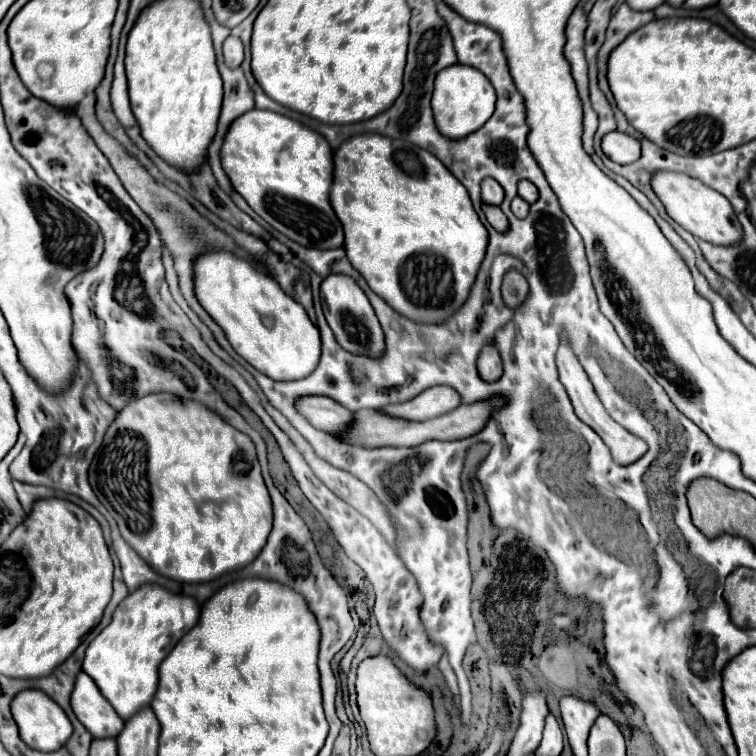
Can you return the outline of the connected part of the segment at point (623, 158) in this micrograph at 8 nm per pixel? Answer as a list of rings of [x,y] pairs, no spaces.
[[[608,132],[602,136],[602,152],[618,164],[630,164],[640,158],[640,144],[628,134],[622,132]]]

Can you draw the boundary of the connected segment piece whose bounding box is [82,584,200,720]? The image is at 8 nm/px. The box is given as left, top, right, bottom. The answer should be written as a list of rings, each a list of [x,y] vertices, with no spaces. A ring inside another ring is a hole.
[[[142,584],[118,604],[112,622],[90,642],[82,668],[124,720],[152,702],[160,662],[190,632],[198,616],[200,604],[194,598],[172,594],[158,584]]]

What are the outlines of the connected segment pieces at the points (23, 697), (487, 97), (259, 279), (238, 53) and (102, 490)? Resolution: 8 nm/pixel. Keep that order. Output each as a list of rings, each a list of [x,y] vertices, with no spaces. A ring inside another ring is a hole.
[[[38,690],[18,692],[18,696],[12,700],[12,714],[14,714],[14,720],[20,728],[20,738],[30,748],[40,750],[40,752],[60,750],[74,732],[74,726],[70,722],[70,718],[66,716],[66,712],[50,696],[46,696],[44,692],[38,692]]]
[[[454,64],[444,68],[436,76],[434,96],[432,96],[434,120],[436,120],[438,132],[450,140],[462,140],[468,134],[482,128],[482,124],[486,124],[486,120],[494,114],[494,108],[496,108],[494,104],[496,104],[496,92],[490,80],[476,68]]]
[[[204,250],[194,260],[194,296],[200,306],[212,316],[212,320],[224,330],[230,346],[238,356],[242,356],[250,366],[274,380],[300,380],[314,372],[320,360],[320,332],[306,316],[306,310],[278,288],[276,280],[266,272],[258,272],[250,262],[238,258],[226,250]]]
[[[228,36],[224,40],[224,48],[222,50],[224,50],[224,60],[226,60],[226,64],[230,68],[238,68],[242,64],[242,60],[244,60],[244,48],[242,48],[240,38]]]
[[[152,392],[152,394],[140,396],[132,402],[128,402],[126,408],[122,408],[116,414],[104,440],[106,440],[106,448],[102,448],[102,456],[98,456],[98,460],[92,460],[92,466],[90,466],[90,484],[96,492],[96,496],[100,498],[100,502],[116,518],[122,538],[126,538],[128,544],[156,572],[160,572],[168,578],[174,578],[178,582],[192,582],[192,584],[208,582],[208,580],[218,578],[220,574],[226,574],[226,572],[232,572],[232,570],[238,570],[238,568],[250,564],[258,556],[258,552],[264,548],[274,516],[272,516],[272,506],[270,506],[270,494],[268,494],[268,488],[262,480],[260,464],[256,460],[256,450],[252,450],[254,442],[246,434],[242,434],[240,430],[236,430],[234,426],[224,422],[216,412],[208,410],[204,404],[200,404],[196,400],[182,400],[170,392]]]

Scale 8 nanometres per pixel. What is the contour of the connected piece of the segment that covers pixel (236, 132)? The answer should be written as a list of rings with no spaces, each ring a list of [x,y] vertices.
[[[248,110],[230,124],[220,160],[234,190],[272,228],[312,248],[340,248],[344,242],[328,194],[332,186],[332,148],[318,132],[270,110]]]

